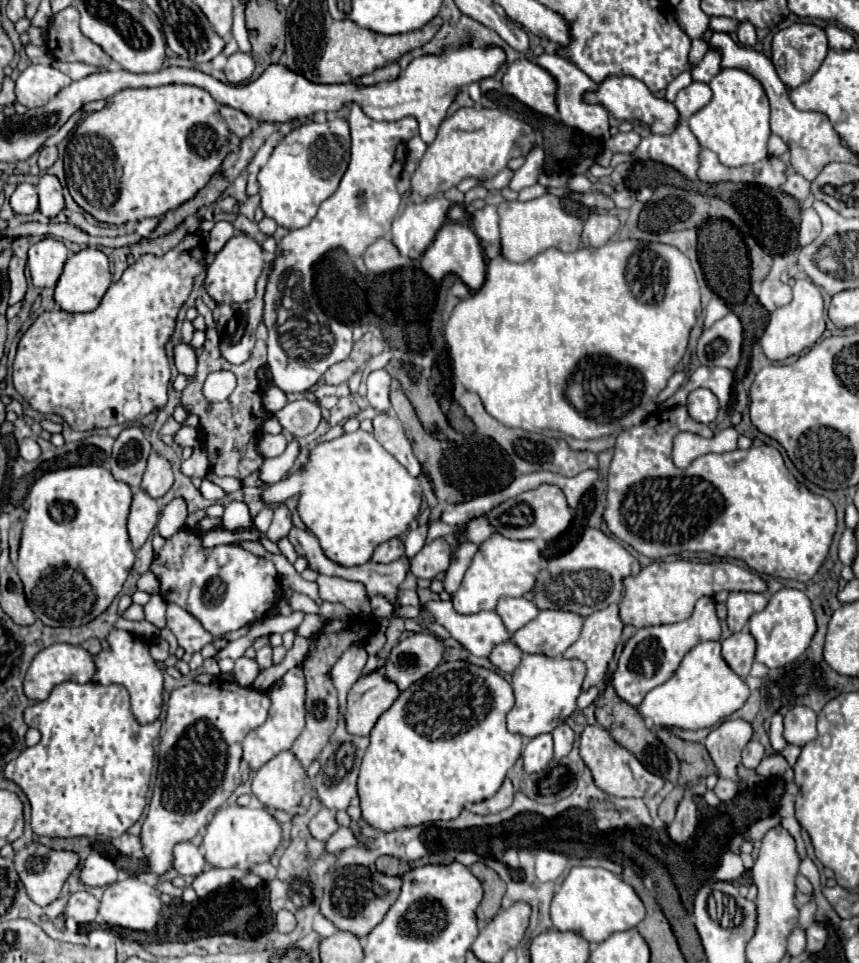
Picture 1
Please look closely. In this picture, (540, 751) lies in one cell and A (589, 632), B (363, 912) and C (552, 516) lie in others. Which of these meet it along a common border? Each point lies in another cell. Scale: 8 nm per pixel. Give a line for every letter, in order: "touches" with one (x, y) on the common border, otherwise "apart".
A: apart
B: apart
C: apart

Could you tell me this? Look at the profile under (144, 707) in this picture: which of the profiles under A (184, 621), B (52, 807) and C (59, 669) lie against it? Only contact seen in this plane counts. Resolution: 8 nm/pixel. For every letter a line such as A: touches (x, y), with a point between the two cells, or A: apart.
A: apart
B: touches (129, 701)
C: touches (95, 667)

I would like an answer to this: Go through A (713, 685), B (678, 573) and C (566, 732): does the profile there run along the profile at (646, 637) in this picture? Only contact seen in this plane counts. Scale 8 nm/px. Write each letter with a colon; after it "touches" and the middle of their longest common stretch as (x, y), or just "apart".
A: touches (676, 669)
B: touches (677, 621)
C: apart

